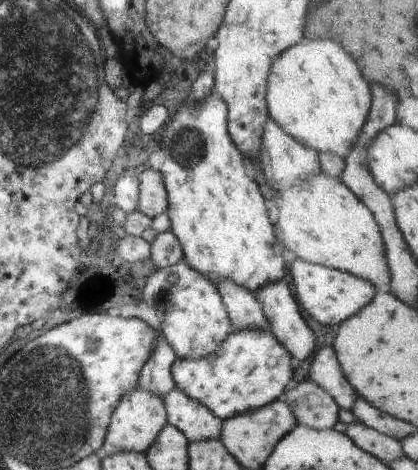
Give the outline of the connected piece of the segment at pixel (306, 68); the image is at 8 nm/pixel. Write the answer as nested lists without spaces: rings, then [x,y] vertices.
[[[316,39],[310,43],[300,42],[276,58],[268,75],[266,101],[269,117],[294,141],[317,153],[328,151],[331,155],[344,158],[355,145],[360,130],[368,119],[372,94],[362,70],[340,43],[330,39]]]

